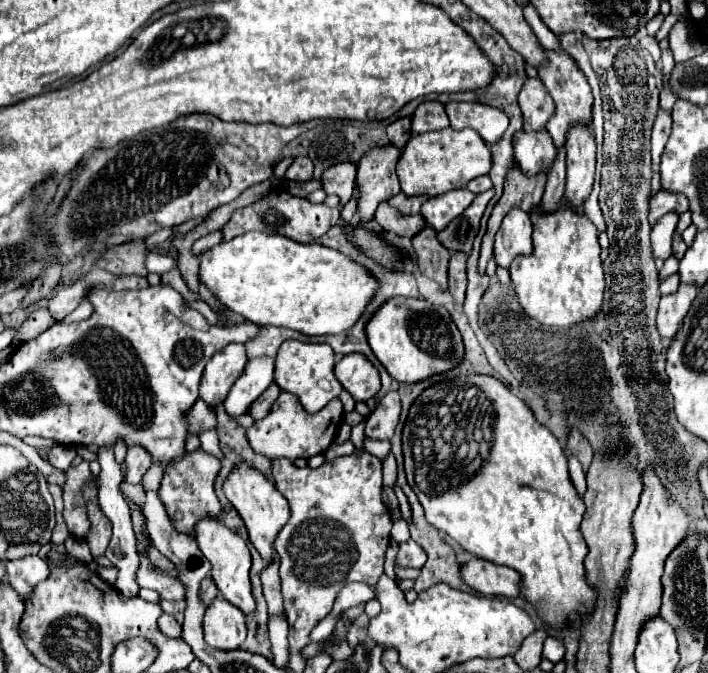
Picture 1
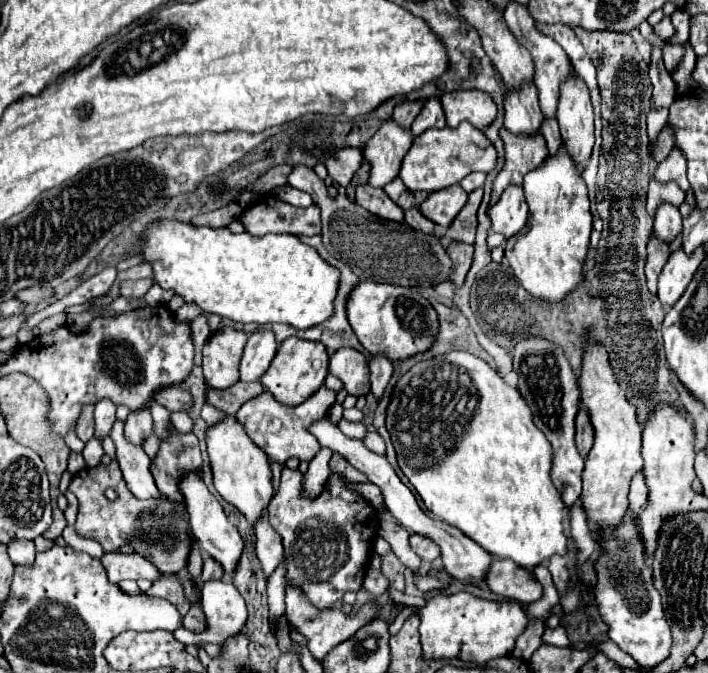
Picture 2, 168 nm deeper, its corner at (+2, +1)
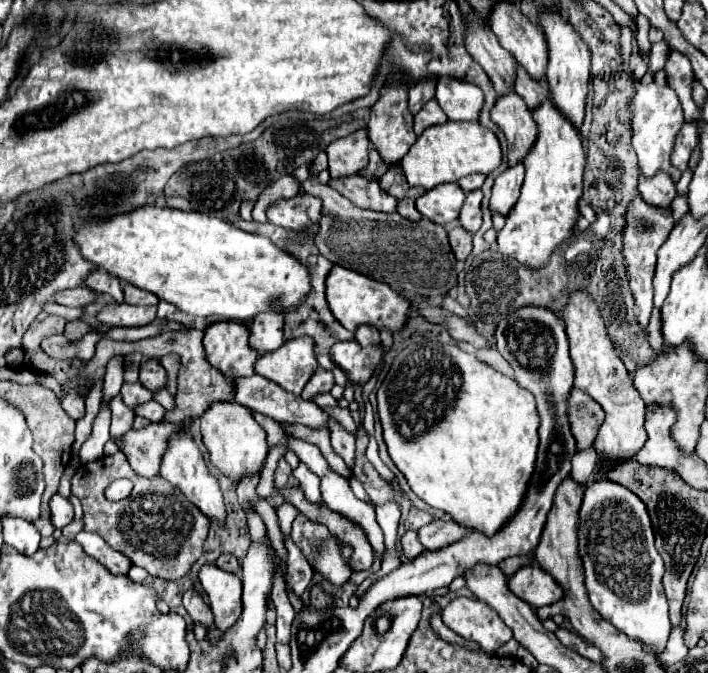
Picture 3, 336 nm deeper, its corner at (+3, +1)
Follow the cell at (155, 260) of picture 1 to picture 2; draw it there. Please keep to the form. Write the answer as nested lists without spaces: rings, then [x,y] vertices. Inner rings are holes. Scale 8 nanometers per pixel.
[[[104,268],[100,274],[84,280],[84,282],[82,282],[76,290],[72,290],[66,298],[56,300],[56,302],[50,304],[48,308],[44,308],[44,310],[40,310],[36,316],[32,316],[32,318],[26,322],[28,328],[34,328],[40,320],[44,320],[44,318],[48,318],[48,316],[52,316],[52,314],[60,314],[66,306],[84,304],[84,302],[88,302],[90,298],[96,298],[96,296],[106,294],[106,292],[110,290],[114,278],[116,278],[116,270],[114,270],[114,268]]]

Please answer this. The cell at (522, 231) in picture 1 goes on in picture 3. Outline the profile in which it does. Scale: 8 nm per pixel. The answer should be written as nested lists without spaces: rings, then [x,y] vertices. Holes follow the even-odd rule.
[[[523,164],[507,168],[493,184],[493,194],[491,194],[491,202],[489,202],[491,212],[509,216],[509,212],[517,204],[521,184],[523,184]]]

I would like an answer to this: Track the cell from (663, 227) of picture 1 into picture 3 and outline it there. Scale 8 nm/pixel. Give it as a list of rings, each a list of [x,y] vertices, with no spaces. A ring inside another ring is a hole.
[[[639,82],[639,84],[635,84],[635,88],[637,88],[637,92],[633,96],[633,106],[631,106],[631,126],[633,126],[633,148],[639,158],[641,174],[651,178],[659,172],[665,172],[677,184],[681,178],[681,172],[677,168],[673,168],[669,162],[669,154],[673,150],[675,136],[679,134],[679,130],[685,124],[677,94],[669,86],[649,88]]]

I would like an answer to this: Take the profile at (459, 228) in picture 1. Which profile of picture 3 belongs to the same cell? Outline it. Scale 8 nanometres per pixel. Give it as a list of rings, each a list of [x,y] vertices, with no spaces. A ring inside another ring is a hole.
[[[473,190],[467,194],[465,204],[461,208],[459,214],[459,224],[461,228],[465,228],[467,232],[477,232],[481,226],[481,190]]]

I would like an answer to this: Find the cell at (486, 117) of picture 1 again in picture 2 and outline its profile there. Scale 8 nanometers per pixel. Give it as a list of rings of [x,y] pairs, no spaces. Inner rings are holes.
[[[454,90],[454,94],[442,94],[440,102],[444,112],[448,106],[446,124],[450,128],[468,120],[476,128],[484,130],[496,118],[496,104],[488,94],[482,94],[482,90]]]

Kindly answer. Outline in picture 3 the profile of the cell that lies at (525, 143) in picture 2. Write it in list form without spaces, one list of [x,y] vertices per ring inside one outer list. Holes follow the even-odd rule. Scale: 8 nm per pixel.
[[[519,94],[499,98],[497,106],[491,112],[491,120],[503,130],[507,138],[509,166],[521,164],[529,154],[529,150],[533,148],[533,142],[537,140],[539,134],[533,114],[525,106],[523,98]]]

